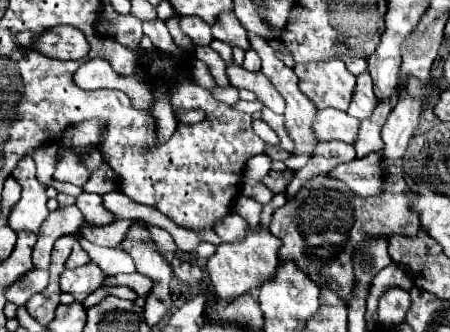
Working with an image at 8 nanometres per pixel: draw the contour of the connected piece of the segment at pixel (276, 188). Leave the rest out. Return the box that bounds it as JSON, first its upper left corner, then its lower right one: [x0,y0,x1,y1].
[262,176,288,192]

